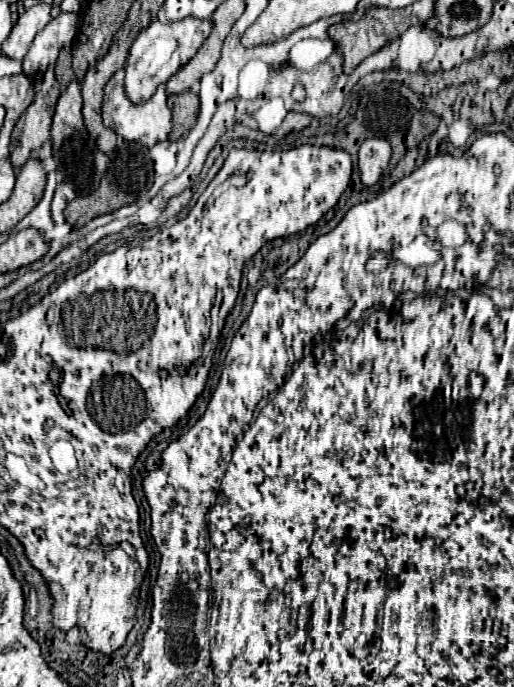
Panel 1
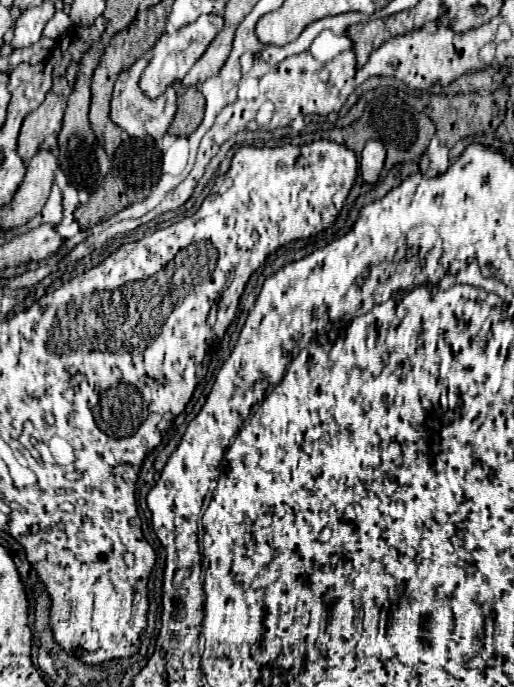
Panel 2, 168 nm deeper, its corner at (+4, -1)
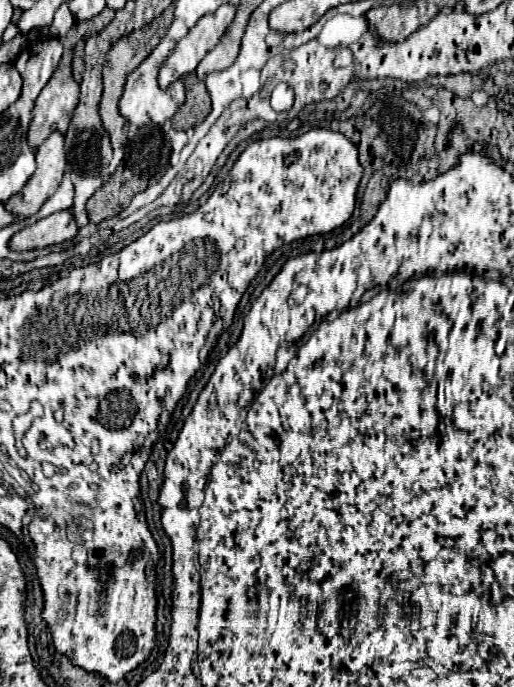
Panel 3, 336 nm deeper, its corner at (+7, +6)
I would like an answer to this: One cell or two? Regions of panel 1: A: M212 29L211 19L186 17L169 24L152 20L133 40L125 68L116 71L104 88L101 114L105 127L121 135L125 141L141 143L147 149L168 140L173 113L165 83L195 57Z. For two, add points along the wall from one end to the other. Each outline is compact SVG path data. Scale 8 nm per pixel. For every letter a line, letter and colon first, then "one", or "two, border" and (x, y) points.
A: two, border (125, 68), (123, 78), (124, 93), (134, 103), (147, 100), (161, 83), (164, 84)

